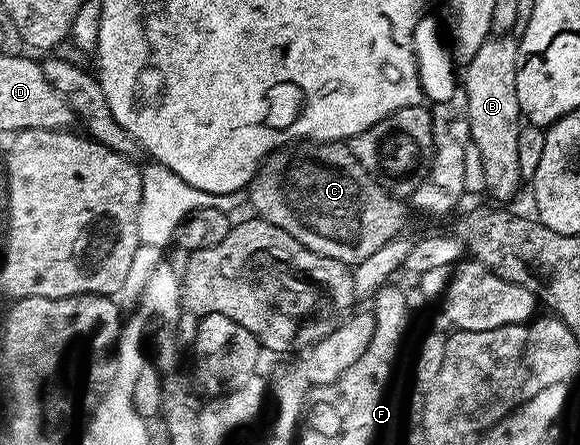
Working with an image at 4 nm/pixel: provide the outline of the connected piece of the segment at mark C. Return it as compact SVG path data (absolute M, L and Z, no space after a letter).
M299 141L278 151L272 151L259 165L259 172L251 178L251 207L256 216L273 225L277 229L285 229L289 237L293 237L303 247L313 253L333 257L337 261L354 265L365 261L365 257L377 253L391 239L400 238L403 222L407 219L407 211L386 191L384 184L376 176L367 171L353 157L350 146L346 142L312 143Z

